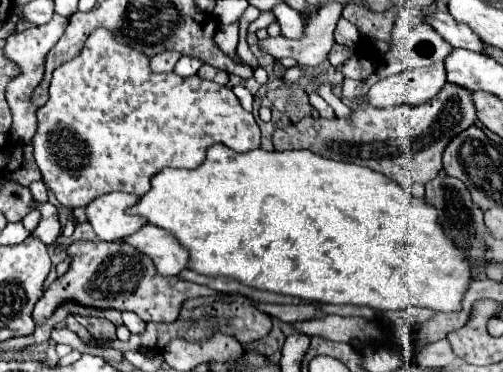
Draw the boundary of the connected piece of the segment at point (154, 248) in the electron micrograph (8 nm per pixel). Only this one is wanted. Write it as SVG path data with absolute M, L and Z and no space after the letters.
M146 224L142 230L126 238L126 242L150 256L162 276L178 276L188 268L188 252L182 250L182 244L178 244L178 240L170 236L170 232L158 226Z

